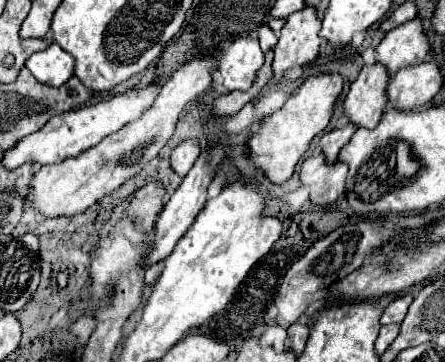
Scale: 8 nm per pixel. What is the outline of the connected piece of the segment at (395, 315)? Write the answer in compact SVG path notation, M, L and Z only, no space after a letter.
M403 295L399 299L395 299L383 313L381 317L381 325L389 325L389 323L401 323L403 317L407 315L407 309L413 301L413 295Z

